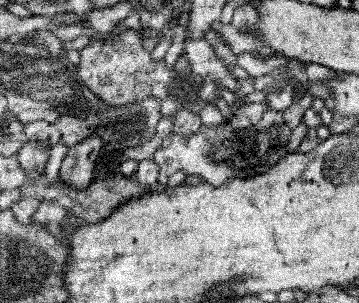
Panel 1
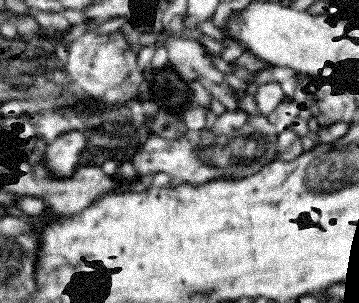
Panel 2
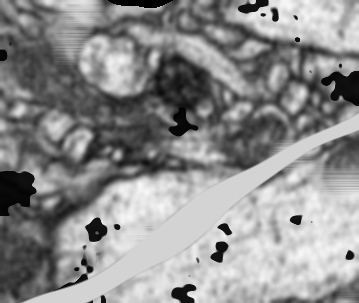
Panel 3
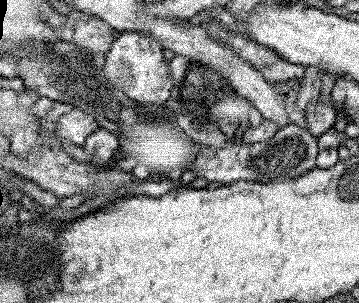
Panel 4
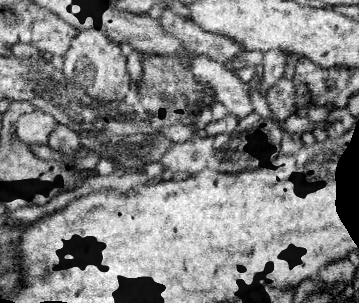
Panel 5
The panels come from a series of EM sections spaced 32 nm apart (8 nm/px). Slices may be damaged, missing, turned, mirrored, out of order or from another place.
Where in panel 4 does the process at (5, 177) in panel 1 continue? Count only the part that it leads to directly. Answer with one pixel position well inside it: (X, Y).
(24, 141)

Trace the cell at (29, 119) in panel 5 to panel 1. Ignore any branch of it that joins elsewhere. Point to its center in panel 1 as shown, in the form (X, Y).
(73, 129)

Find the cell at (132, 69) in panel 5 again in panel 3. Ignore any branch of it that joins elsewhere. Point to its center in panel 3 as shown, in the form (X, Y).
(155, 58)

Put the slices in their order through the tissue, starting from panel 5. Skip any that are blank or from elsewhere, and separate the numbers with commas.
5, 4, 3, 2, 1

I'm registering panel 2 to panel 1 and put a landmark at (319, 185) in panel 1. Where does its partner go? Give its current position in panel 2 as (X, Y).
(299, 193)

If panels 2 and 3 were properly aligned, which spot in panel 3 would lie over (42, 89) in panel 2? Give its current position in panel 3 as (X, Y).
(51, 88)

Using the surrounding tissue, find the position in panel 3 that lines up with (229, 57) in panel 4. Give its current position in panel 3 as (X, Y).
(200, 44)

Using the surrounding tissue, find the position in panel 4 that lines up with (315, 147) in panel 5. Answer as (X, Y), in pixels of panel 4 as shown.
(352, 163)

